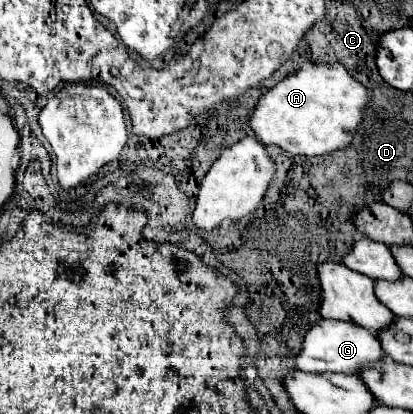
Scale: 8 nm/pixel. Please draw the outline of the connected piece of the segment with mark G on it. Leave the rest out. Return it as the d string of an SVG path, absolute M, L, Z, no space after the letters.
M317 320L311 324L311 330L305 332L301 350L291 356L295 366L303 372L341 372L341 374L357 374L365 368L365 364L373 364L383 360L385 354L379 346L379 340L367 332L367 328L359 328L359 324L343 322L343 320Z

